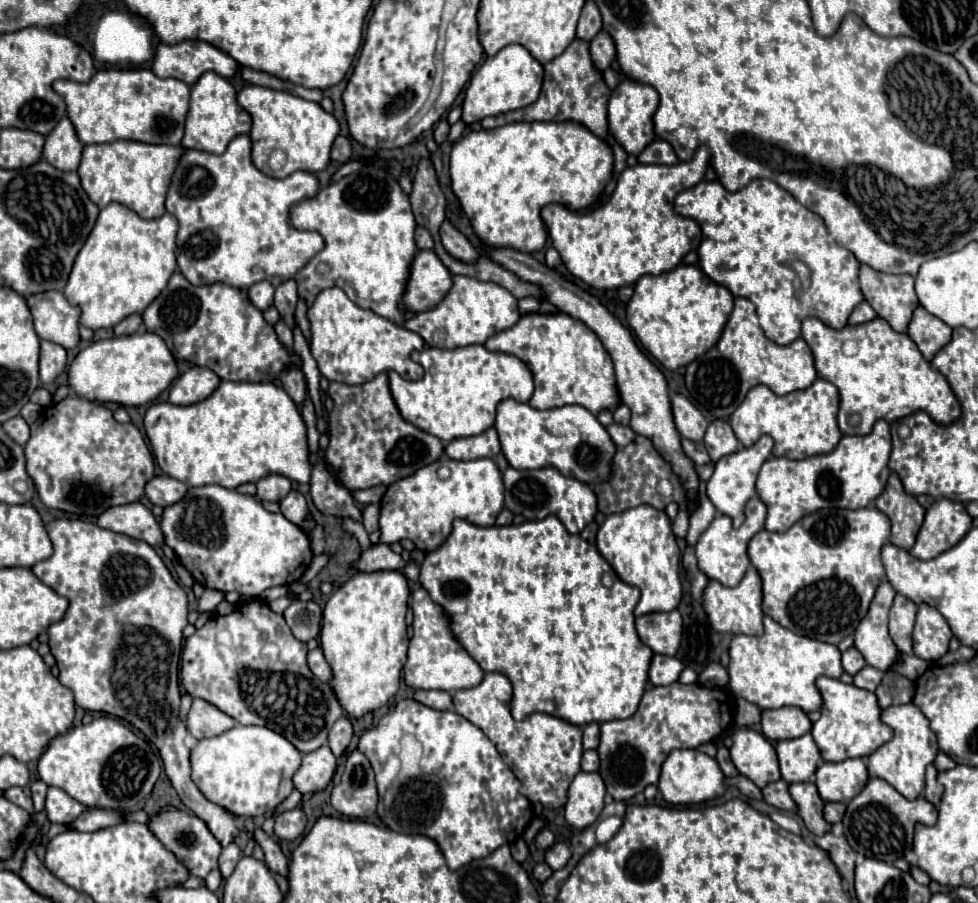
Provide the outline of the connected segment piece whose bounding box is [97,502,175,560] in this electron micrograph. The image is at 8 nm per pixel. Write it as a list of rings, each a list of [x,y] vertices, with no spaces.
[[[141,502],[111,506],[97,518],[97,526],[131,536],[135,540],[145,540],[147,544],[159,544],[167,552],[169,560],[175,560],[173,550],[163,544],[163,534],[159,522],[153,518],[151,510]]]

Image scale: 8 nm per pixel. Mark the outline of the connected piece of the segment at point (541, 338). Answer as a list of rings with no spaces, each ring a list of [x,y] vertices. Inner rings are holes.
[[[563,312],[525,314],[515,326],[491,336],[485,342],[485,348],[517,356],[527,364],[535,382],[535,392],[529,400],[531,408],[547,410],[565,404],[579,404],[597,416],[599,410],[615,410],[619,404],[613,362],[601,340],[583,322],[577,322]]]

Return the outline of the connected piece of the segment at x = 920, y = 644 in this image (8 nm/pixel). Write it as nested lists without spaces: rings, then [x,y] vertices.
[[[929,604],[917,606],[917,620],[915,620],[915,630],[913,630],[915,656],[927,662],[935,662],[943,658],[947,654],[951,636],[953,632],[937,608]]]

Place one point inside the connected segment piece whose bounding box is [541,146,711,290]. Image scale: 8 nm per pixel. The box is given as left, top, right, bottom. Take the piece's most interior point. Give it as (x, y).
(637, 233)

